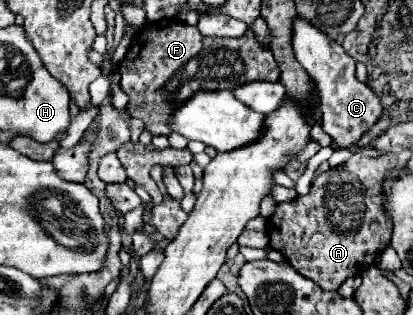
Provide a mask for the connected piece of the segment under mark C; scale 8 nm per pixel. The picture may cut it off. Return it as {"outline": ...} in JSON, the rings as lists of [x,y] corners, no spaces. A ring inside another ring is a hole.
{"outline":[[[298,16],[292,22],[292,48],[296,60],[306,68],[312,82],[318,86],[324,132],[328,132],[338,146],[356,144],[360,136],[380,118],[382,112],[380,98],[356,78],[356,60],[350,58],[344,48],[328,34],[312,26],[312,22],[306,18]]]}

